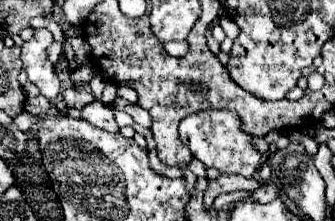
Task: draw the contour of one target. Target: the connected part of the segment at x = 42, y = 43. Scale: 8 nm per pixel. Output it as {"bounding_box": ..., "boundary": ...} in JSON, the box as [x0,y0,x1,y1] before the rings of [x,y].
{"bounding_box":[21,29,59,99],"boundary":[[[35,29],[33,37],[21,47],[21,61],[29,75],[29,81],[35,83],[41,95],[49,99],[59,97],[59,79],[53,63],[47,59],[47,47],[53,43],[53,35],[49,29]]]}

